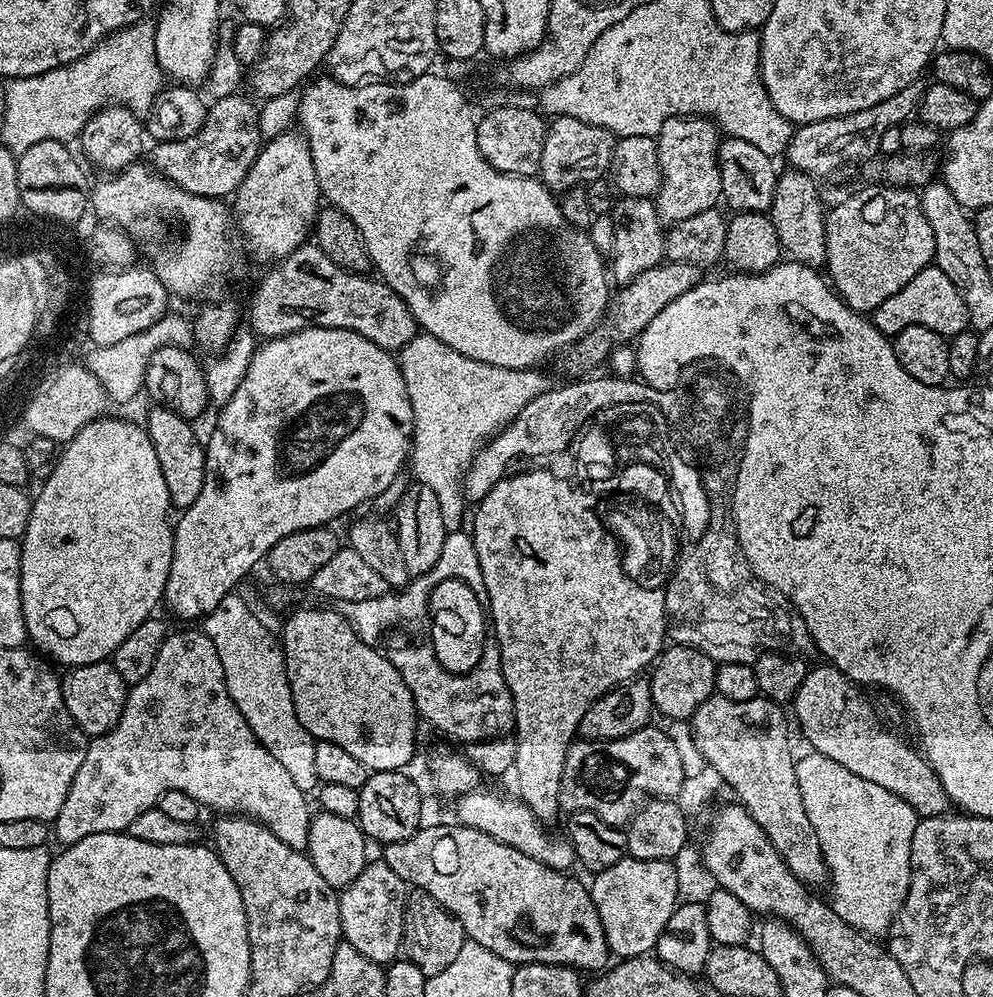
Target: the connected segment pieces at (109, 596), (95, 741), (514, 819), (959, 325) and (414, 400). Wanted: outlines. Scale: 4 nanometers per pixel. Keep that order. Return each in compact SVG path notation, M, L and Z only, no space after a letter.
M101 418L90 422L86 426L82 426L79 434L73 440L67 441L63 445L60 453L60 461L58 466L54 466L54 474L50 474L50 478L46 478L39 485L40 493L34 496L32 500L32 513L30 514L30 522L26 526L22 537L22 574L20 575L20 589L22 590L22 614L26 618L26 630L28 631L29 641L34 645L45 657L53 656L58 663L63 666L75 666L77 664L96 664L100 660L108 660L114 650L118 650L118 646L122 646L122 642L126 642L126 638L130 638L130 634L134 634L134 630L138 630L138 626L142 626L144 620L149 619L153 615L152 612L156 607L161 607L164 599L164 591L166 590L166 578L170 578L170 562L172 561L172 533L174 531L173 521L168 521L168 512L170 513L170 505L168 502L168 491L166 490L166 478L162 478L162 466L158 466L158 454L154 454L154 446L150 442L147 431L143 427L140 428L136 424L131 424L128 420L108 420L109 418Z
M198 628L178 632L169 631L168 637L162 642L162 650L158 650L158 658L154 658L154 667L150 670L150 674L146 674L146 678L142 678L142 682L129 687L122 718L118 718L116 725L106 734L89 739L86 758L82 758L82 766L78 766L78 774L74 774L74 782L70 782L70 794L66 794L66 802L62 802L62 810L58 810L56 815L55 839L57 836L61 840L59 843L67 846L74 842L82 842L82 838L90 838L90 834L127 833L130 822L134 822L134 818L138 818L138 814L142 814L142 810L157 807L162 794L166 794L170 790L182 790L182 794L190 794L190 798L194 798L194 802L198 802L201 809L213 808L216 814L239 814L250 820L257 820L259 824L265 824L270 830L270 834L274 834L274 838L282 838L282 842L286 842L292 848L304 850L308 847L308 830L314 815L313 809L308 809L309 797L291 780L290 774L286 774L286 769L278 763L278 758L274 758L274 754L270 754L270 750L266 750L266 746L262 746L258 742L254 730L250 730L250 722L246 722L246 718L242 718L242 710L238 710L238 706L234 702L234 698L230 698L230 690L226 686L222 658L218 658L218 650L214 650L214 642L210 642L208 635Z
M481 786L459 797L455 804L457 816L455 819L461 825L492 835L498 842L509 844L515 850L520 850L530 858L537 859L538 862L559 872L567 873L571 869L570 866L576 864L576 855L567 839L560 837L559 840L558 837L551 836L544 829L547 828L545 821L539 820L515 795L503 796L500 792L491 792L487 786Z
M935 266L924 268L898 294L890 294L882 306L878 306L870 314L873 326L882 335L895 338L899 332L906 330L906 326L926 326L926 330L934 330L939 336L951 338L969 327L966 302L962 302L962 294L958 294L958 286L942 274L942 270Z
M421 331L398 353L398 363L402 370L402 378L406 382L406 394L412 407L412 442L410 445L410 468L415 483L430 486L434 494L438 494L438 506L442 513L442 526L445 533L458 532L462 526L462 514L466 509L466 497L462 487L464 475L472 465L476 453L496 435L500 429L512 422L522 406L538 394L550 388L550 382L540 370L530 368L499 368L486 362L478 362L474 358L466 358L466 354L458 354L446 342L438 342L429 332Z

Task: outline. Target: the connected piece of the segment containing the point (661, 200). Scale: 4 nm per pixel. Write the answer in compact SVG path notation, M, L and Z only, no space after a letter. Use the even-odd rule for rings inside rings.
M675 116L662 122L662 130L654 139L660 167L660 189L656 191L654 203L661 221L673 225L702 214L702 210L717 207L722 200L720 167L716 161L722 139L720 129L703 116Z

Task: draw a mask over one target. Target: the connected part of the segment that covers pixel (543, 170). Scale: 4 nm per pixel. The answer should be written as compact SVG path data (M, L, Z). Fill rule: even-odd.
M569 116L555 117L547 125L548 133L542 142L542 160L538 179L541 184L553 192L563 194L583 185L583 180L596 180L607 173L612 166L612 154L617 137L602 126L590 126L590 122L582 122Z

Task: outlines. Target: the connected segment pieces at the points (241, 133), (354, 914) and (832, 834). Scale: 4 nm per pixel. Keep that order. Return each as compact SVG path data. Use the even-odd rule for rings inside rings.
M240 95L212 100L203 126L190 138L159 141L152 152L151 167L195 196L231 197L242 178L246 178L262 147L257 101L251 95Z
M383 859L374 860L365 863L362 872L339 893L340 935L343 943L354 946L358 954L366 954L370 962L387 966L402 952L404 911L410 888Z
M814 751L807 755L796 760L798 790L802 790L802 806L806 806L814 834L818 834L818 846L822 848L828 867L832 909L842 922L854 926L859 932L873 938L883 937L891 929L910 886L910 842L914 842L916 811L898 794L890 794L890 790L882 790L882 786L874 786L874 782L866 782L866 778L858 778L858 774L850 774L846 766L838 766L838 762Z

